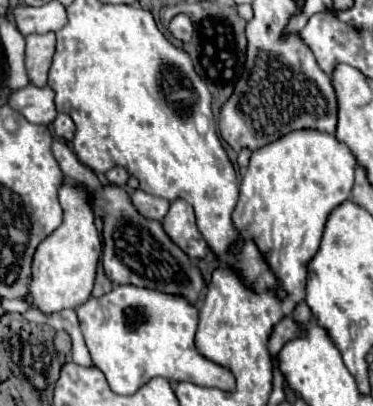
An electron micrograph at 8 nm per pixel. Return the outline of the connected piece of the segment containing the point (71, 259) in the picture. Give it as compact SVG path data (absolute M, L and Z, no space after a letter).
M62 183L58 197L64 209L64 221L38 245L32 261L30 297L34 307L44 313L74 309L86 303L90 299L96 267L102 255L102 239L100 231L94 225L96 215L92 211L88 191L78 183Z

